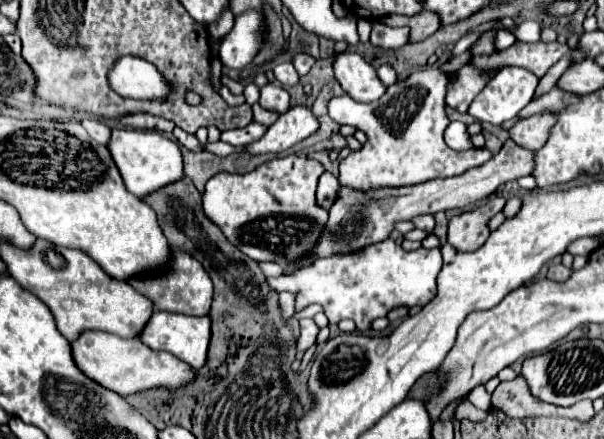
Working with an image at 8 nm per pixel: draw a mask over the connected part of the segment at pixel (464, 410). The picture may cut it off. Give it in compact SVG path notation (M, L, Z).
M463 400L463 402L458 406L455 417L461 421L463 419L468 419L474 422L478 422L484 420L487 417L487 414L491 414L491 410L487 410L487 412L476 413L476 408L467 400Z

